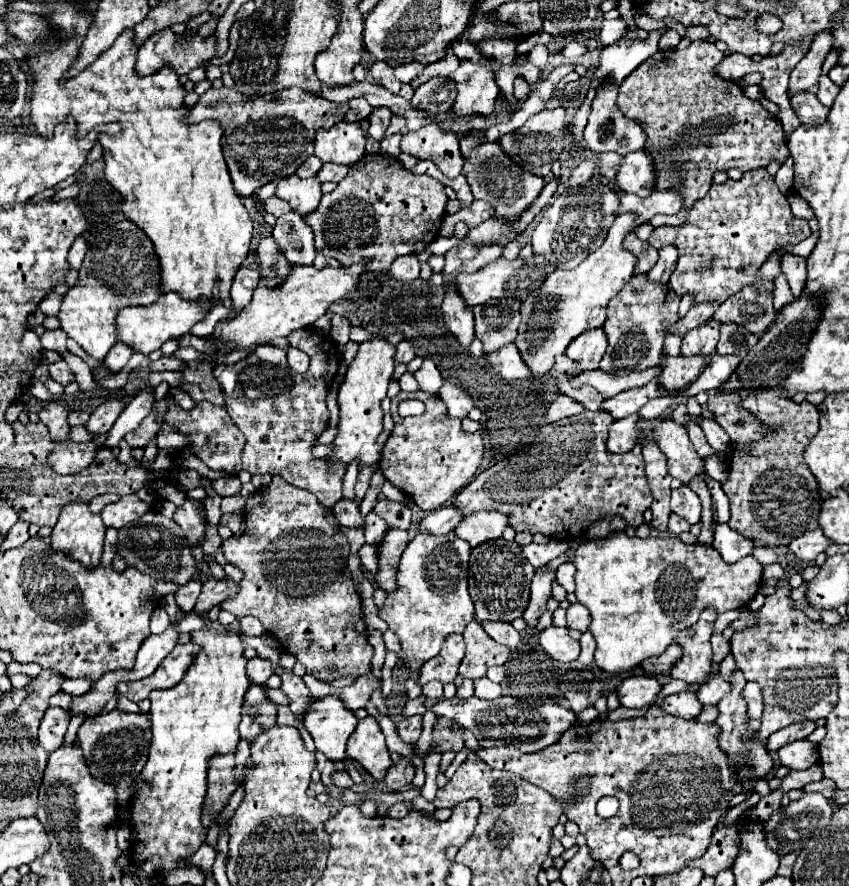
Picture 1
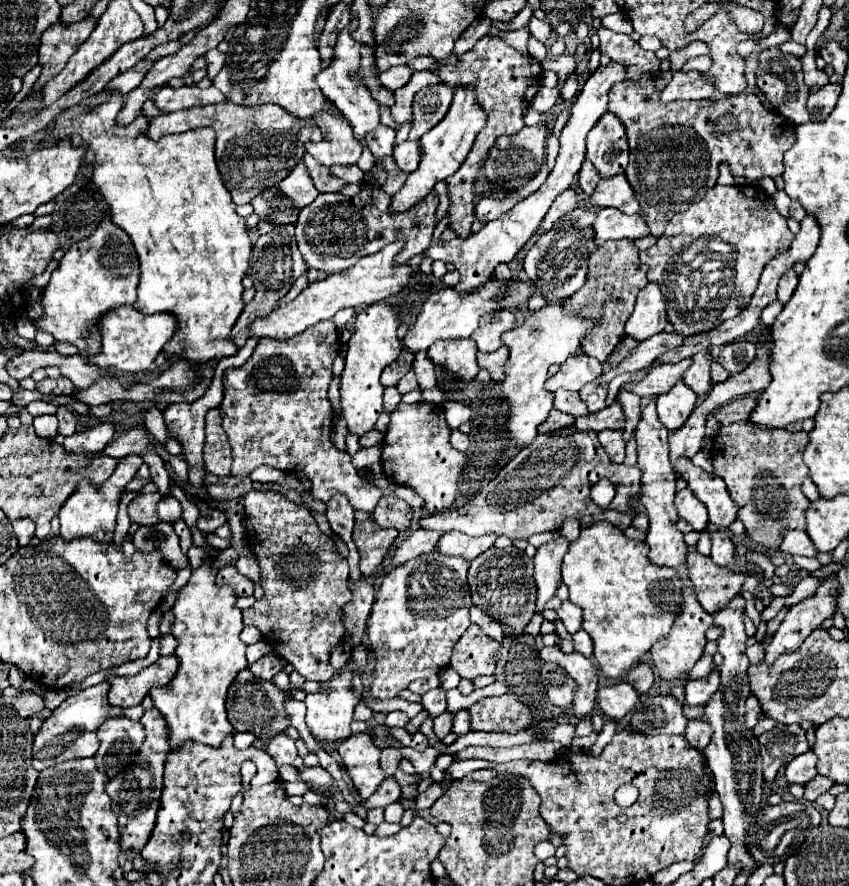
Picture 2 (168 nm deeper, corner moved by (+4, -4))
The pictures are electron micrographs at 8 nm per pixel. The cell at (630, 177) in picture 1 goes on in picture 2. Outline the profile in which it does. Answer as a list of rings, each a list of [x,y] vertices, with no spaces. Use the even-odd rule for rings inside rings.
[[[620,173],[620,177],[602,179],[596,191],[592,193],[590,201],[598,207],[618,207],[628,215],[640,211],[636,195],[632,193],[632,185],[628,185],[628,179],[624,177],[624,173]]]

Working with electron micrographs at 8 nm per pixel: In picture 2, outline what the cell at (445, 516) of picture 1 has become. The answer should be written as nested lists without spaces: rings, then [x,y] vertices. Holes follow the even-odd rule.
[[[416,529],[406,541],[402,541],[392,557],[392,563],[386,567],[386,571],[392,571],[394,567],[402,565],[404,561],[420,555],[420,553],[430,553],[436,543],[438,543],[438,537],[440,533],[436,531],[430,531],[430,529]]]

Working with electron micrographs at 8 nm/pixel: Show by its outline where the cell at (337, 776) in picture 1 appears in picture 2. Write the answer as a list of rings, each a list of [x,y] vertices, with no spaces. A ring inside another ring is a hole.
[[[316,765],[316,767],[300,767],[300,777],[304,781],[316,783],[322,789],[330,789],[334,785],[334,779],[330,777],[330,773],[320,765]]]

